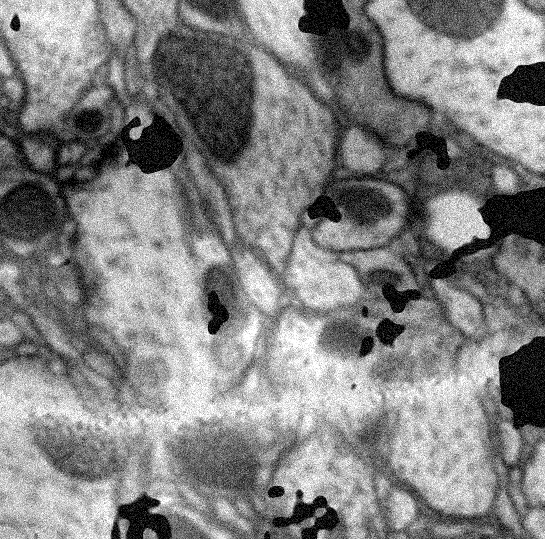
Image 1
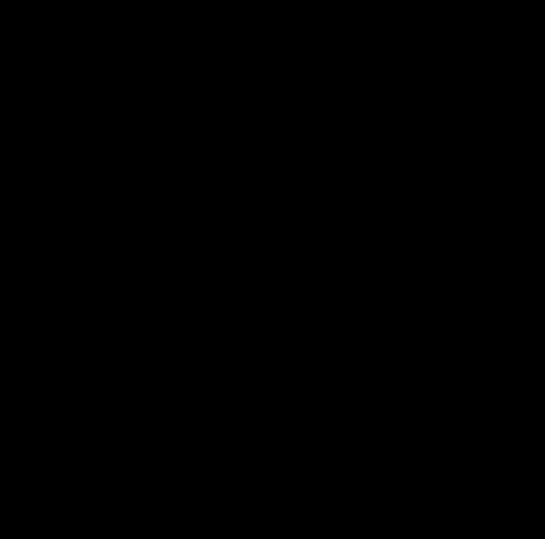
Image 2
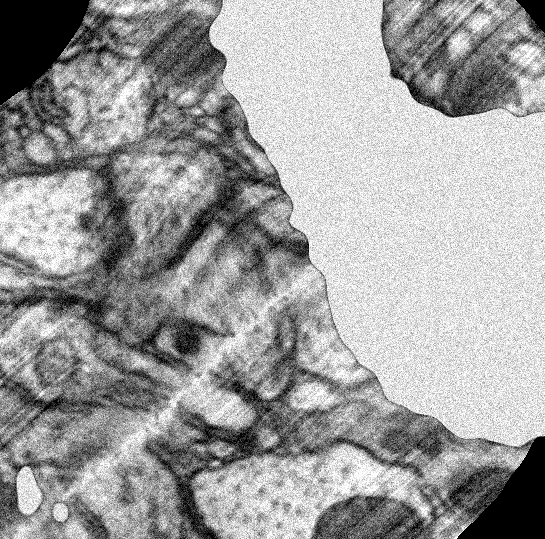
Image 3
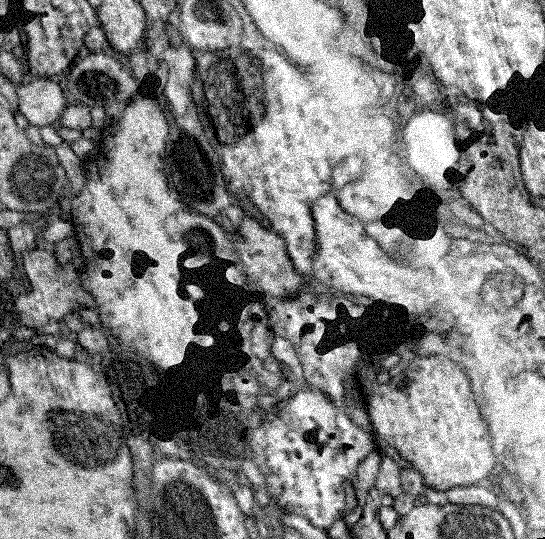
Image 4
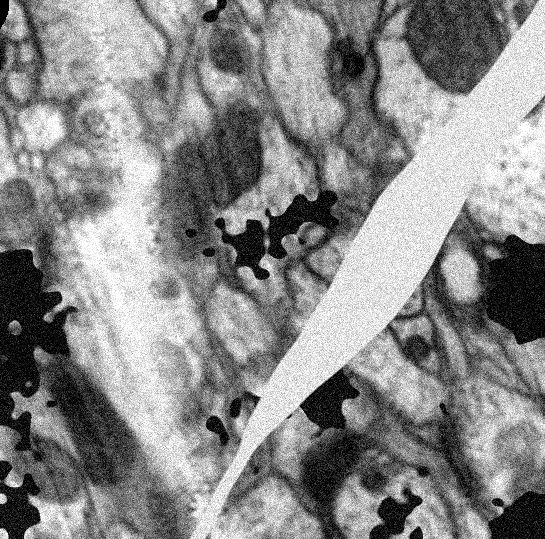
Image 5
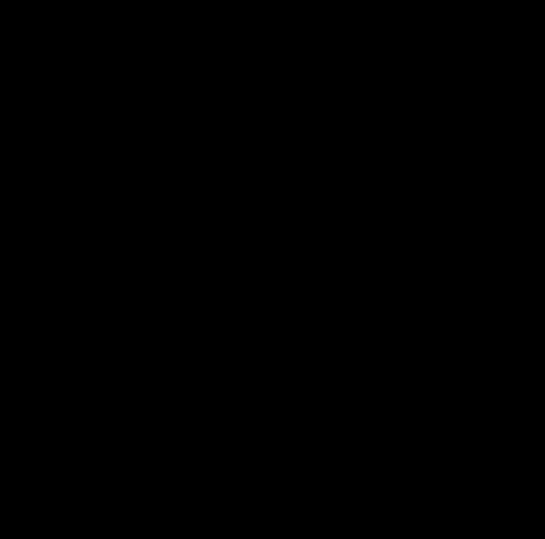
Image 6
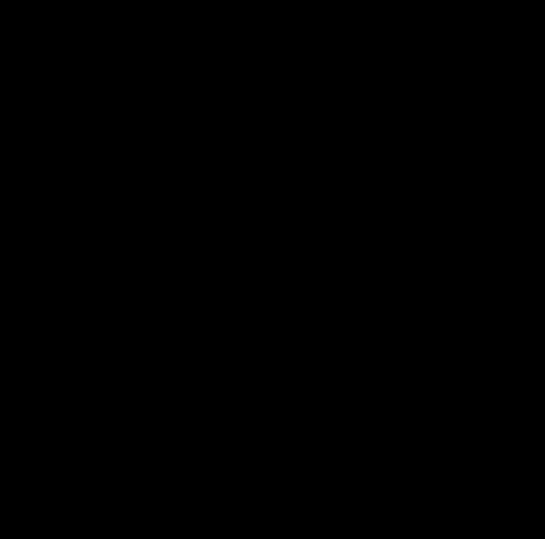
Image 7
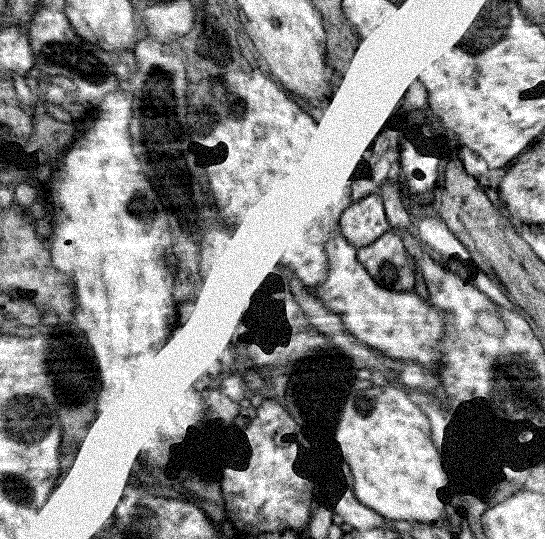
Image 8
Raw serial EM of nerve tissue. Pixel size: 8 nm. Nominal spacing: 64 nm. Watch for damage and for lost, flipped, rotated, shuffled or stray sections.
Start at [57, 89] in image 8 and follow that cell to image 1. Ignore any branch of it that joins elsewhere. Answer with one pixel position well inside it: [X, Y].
[69, 154]

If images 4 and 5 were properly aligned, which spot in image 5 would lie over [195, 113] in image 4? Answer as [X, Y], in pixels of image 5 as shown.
[199, 166]

